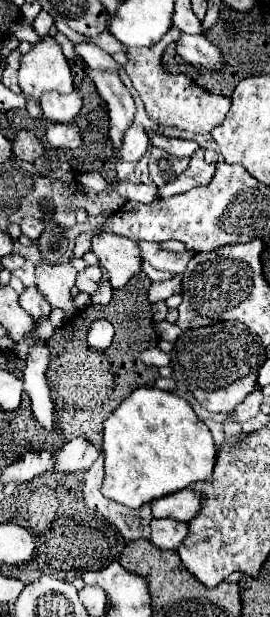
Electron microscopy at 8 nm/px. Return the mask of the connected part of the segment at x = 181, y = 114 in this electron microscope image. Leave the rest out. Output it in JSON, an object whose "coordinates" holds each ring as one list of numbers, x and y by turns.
{"coordinates":[[172,28,158,44,150,46,150,48,126,48,128,64,124,66,124,70,130,76,132,86,140,94,150,120,158,122,160,126,174,126,178,130,186,130,192,134,208,134,214,126,218,126,224,120,224,116,230,108,230,98,214,96,214,94,202,90,186,74,158,74,158,70,160,70,158,66,162,64,160,56,162,56,164,48,172,42,178,42,180,36,182,36,182,30]]}

